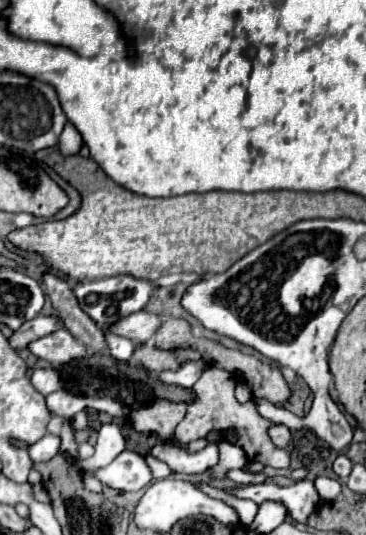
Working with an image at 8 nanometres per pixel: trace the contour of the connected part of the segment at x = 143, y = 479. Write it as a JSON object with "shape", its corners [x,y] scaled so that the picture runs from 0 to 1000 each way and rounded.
{"shape":[[[333,843],[295,873],[262,877],[251,888],[284,907],[339,918],[377,918],[415,899],[399,858],[366,843]]]}

